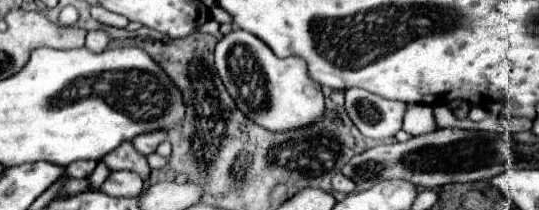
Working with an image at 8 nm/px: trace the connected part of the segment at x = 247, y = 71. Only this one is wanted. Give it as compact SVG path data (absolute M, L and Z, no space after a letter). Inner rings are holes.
M232 30L216 44L216 70L238 110L268 132L288 132L322 120L324 96L306 74L302 58L278 58L260 38L244 30Z

